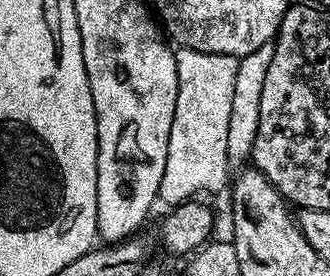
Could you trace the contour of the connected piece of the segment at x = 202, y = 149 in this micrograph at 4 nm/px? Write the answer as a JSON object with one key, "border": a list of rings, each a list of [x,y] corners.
{"border":[[[189,47],[175,52],[178,69],[178,101],[174,105],[174,121],[170,125],[170,145],[166,153],[166,173],[162,173],[159,202],[179,205],[189,202],[199,191],[220,191],[229,186],[230,168],[226,153],[226,132],[230,130],[230,104],[234,101],[234,80],[238,78],[240,59],[234,55],[206,53]]]}

